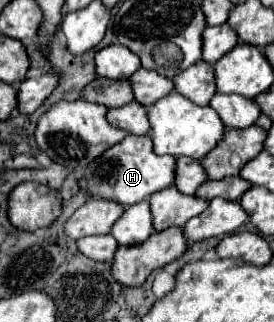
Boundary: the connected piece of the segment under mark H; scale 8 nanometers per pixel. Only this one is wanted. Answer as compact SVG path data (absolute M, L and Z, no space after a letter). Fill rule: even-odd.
M128 136L120 144L106 150L100 158L96 158L88 168L86 176L80 180L80 186L84 186L94 198L106 198L120 202L124 206L142 202L146 196L164 190L174 184L176 174L176 158L170 156L158 156L154 154L154 148L150 146L150 136Z

